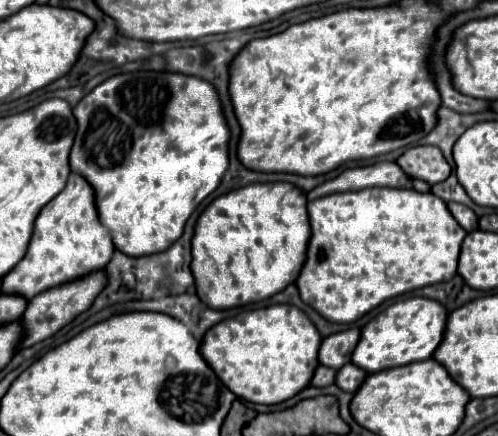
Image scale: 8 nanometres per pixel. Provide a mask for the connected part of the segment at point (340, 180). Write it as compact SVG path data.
M377 162L371 166L349 168L337 178L327 180L307 192L307 200L315 200L333 192L345 190L363 190L369 186L389 186L389 188L413 188L419 192L429 192L429 186L423 180L409 178L395 162Z

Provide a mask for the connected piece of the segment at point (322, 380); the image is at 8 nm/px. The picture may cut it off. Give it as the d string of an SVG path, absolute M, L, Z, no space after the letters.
M319 366L319 368L315 370L315 374L313 374L311 386L319 386L319 388L331 386L331 384L335 384L335 376L337 376L337 370L327 368L327 366Z

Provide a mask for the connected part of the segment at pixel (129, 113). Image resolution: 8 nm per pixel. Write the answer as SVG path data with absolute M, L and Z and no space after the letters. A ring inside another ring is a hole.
M131 72L131 74L117 74L95 86L87 96L79 100L79 104L73 106L73 116L77 120L77 134L71 146L69 154L69 166L71 172L83 176L95 194L95 206L99 212L101 224L107 228L107 232L113 238L113 244L119 252L127 256L147 256L155 252L165 252L181 234L185 228L187 218L193 214L193 210L207 198L221 182L223 172L229 166L227 156L227 142L229 142L229 128L219 108L219 98L215 94L215 88L207 84L205 80L195 80L195 76L179 76L173 72Z

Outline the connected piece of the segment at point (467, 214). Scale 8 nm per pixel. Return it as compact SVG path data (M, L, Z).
M447 202L447 208L451 210L453 218L459 222L461 228L465 228L467 232L477 228L477 216L475 216L475 212L471 208L467 208L467 206L459 204L459 202Z

